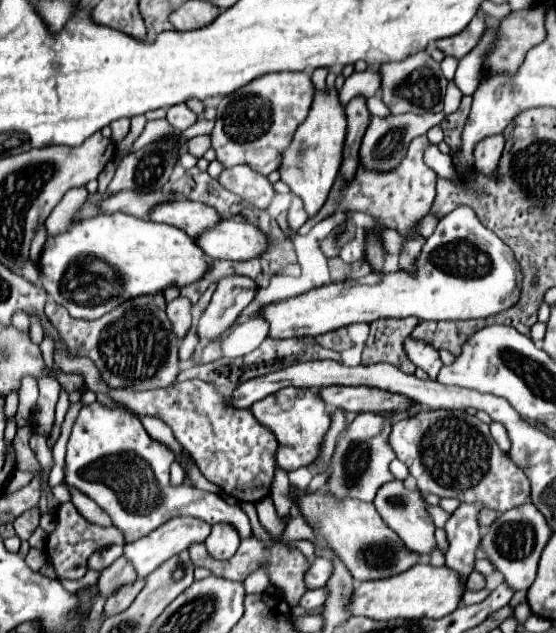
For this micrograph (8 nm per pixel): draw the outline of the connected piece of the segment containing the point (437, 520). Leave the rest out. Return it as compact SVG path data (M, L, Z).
M428 506L428 512L432 514L432 520L434 520L434 524L436 524L436 528L444 528L444 524L446 524L446 520L450 518L450 514L448 514L446 510L442 510L440 506Z

